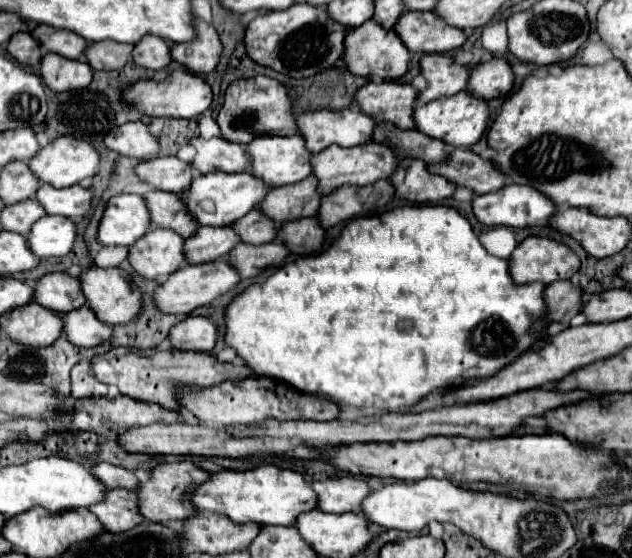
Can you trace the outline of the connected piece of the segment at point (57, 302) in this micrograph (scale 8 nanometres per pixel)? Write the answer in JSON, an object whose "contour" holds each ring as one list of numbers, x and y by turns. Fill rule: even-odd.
{"contour":[[67,272,45,274,35,288,35,300,59,314,67,314,85,306,85,294,79,278,73,278]]}

